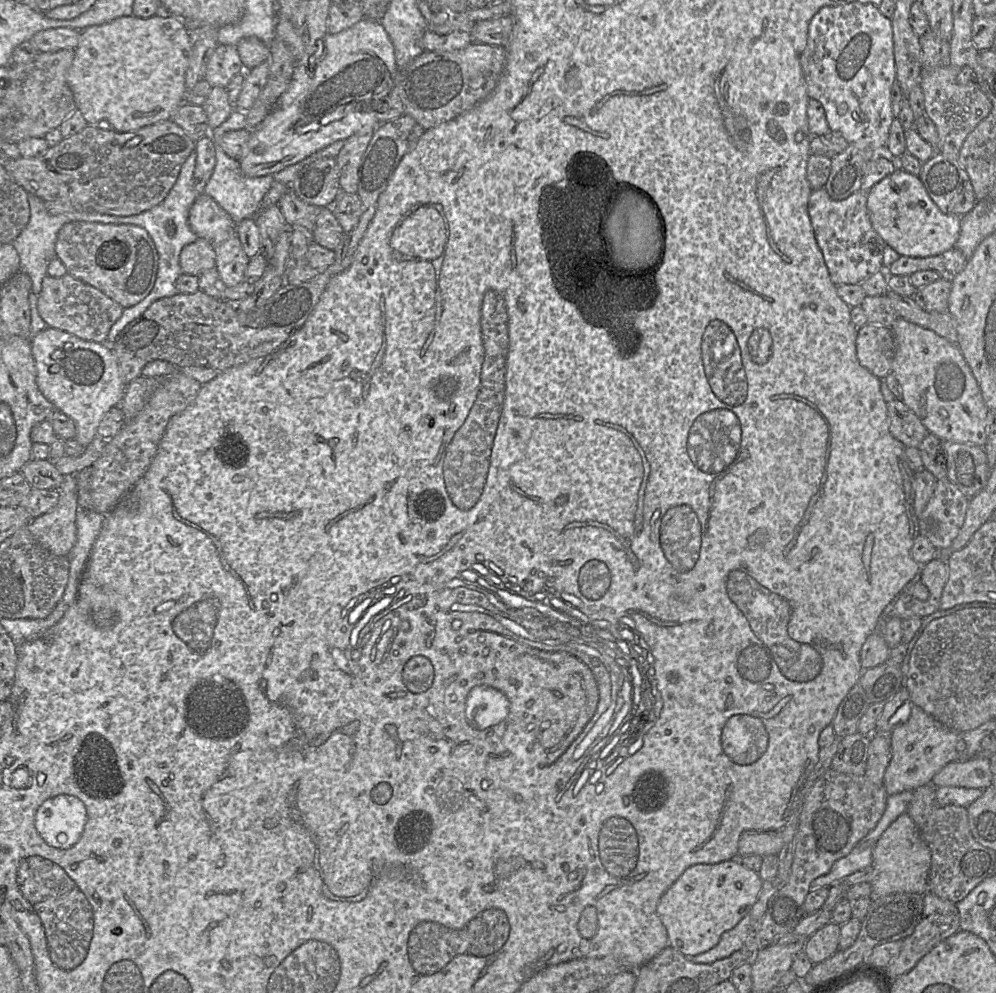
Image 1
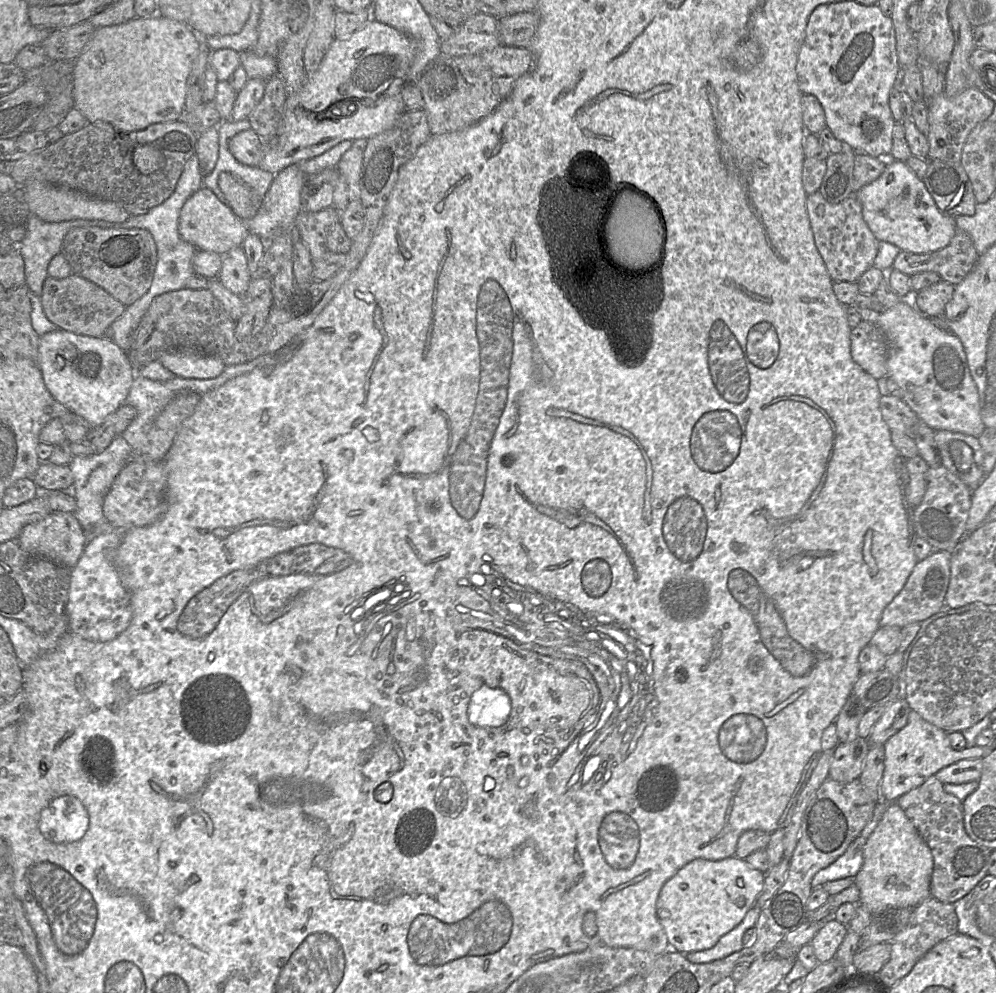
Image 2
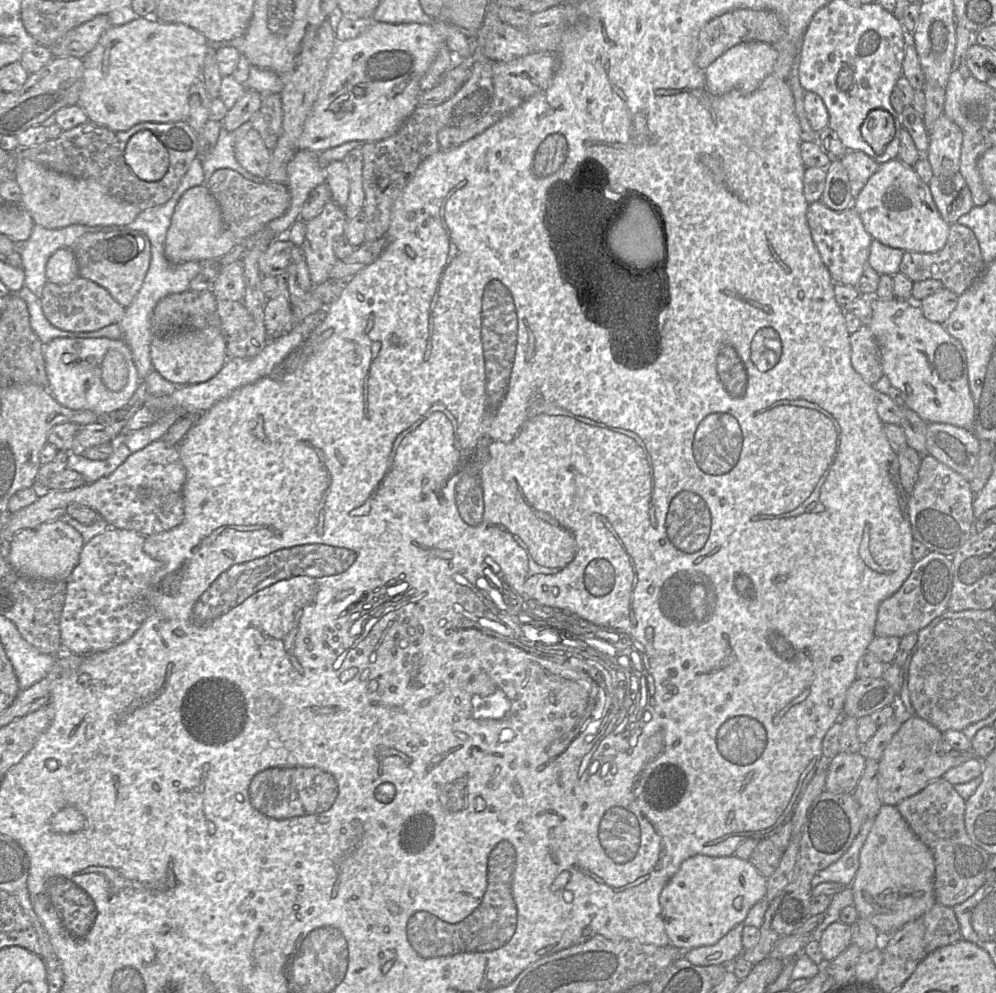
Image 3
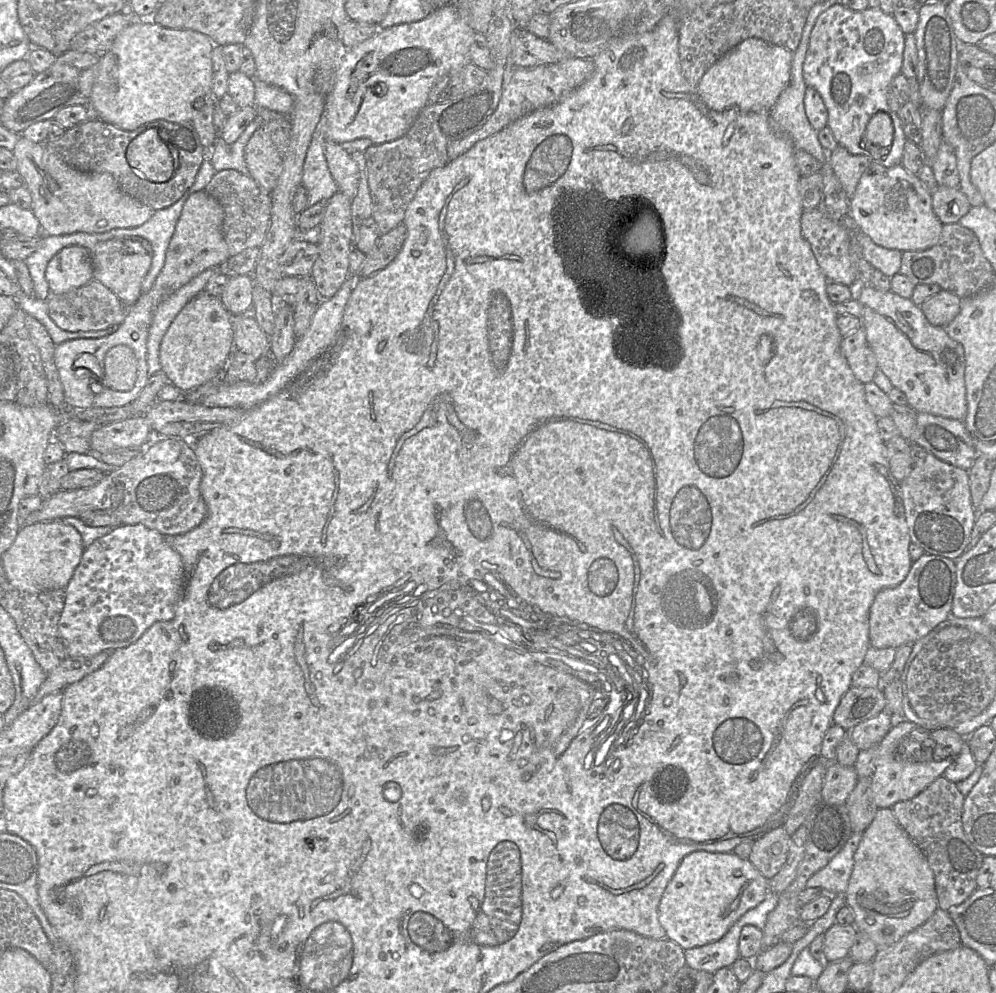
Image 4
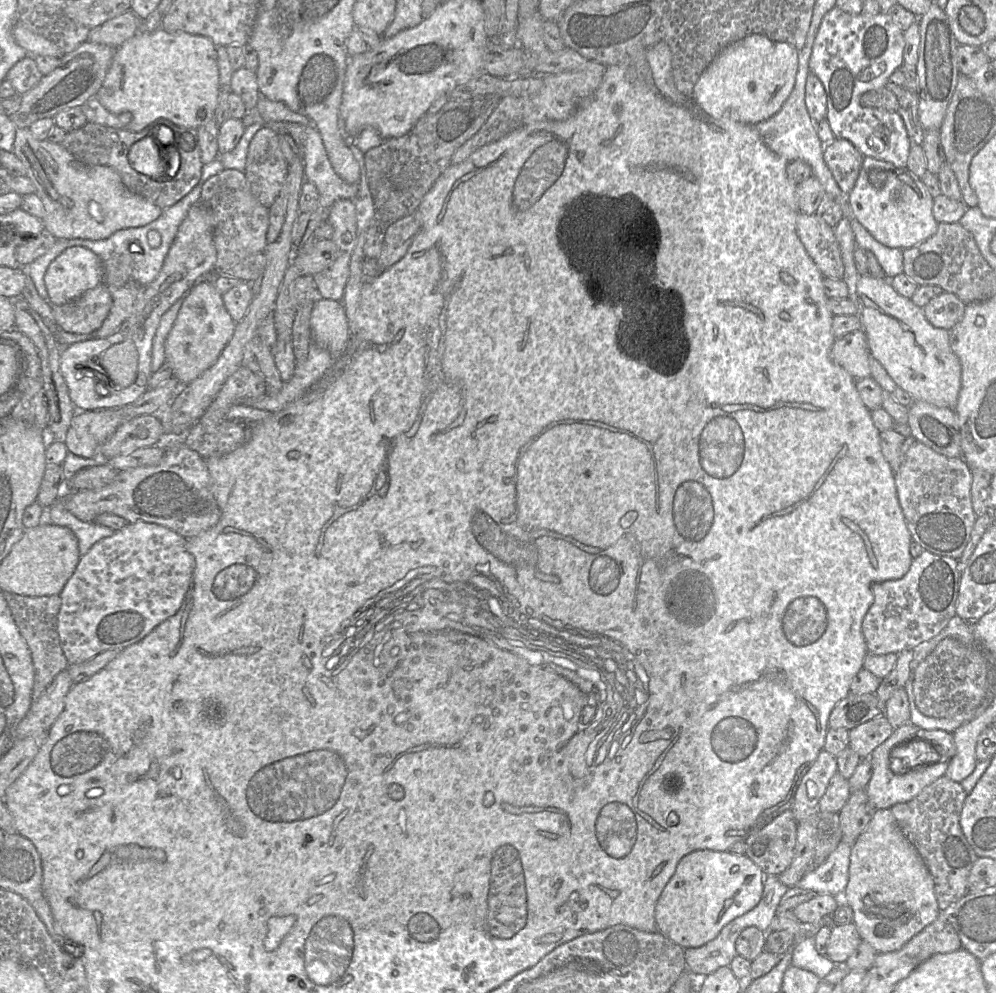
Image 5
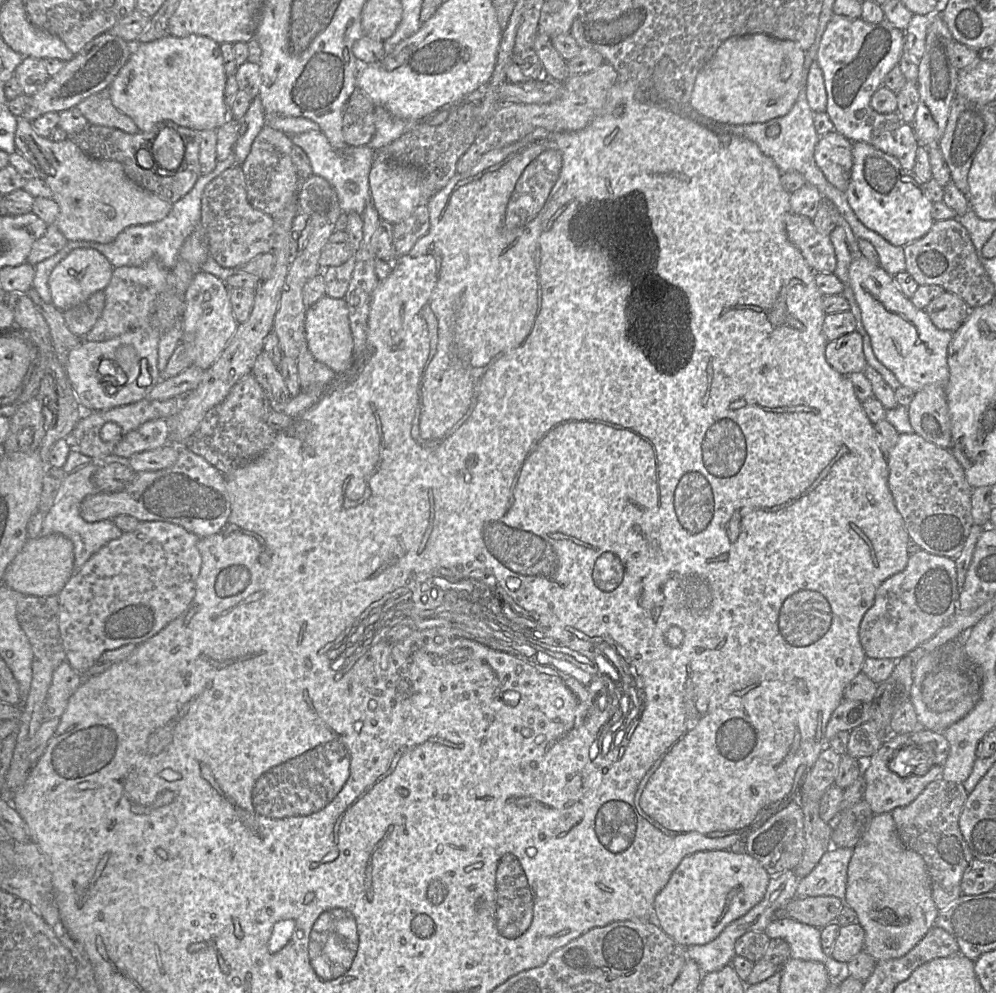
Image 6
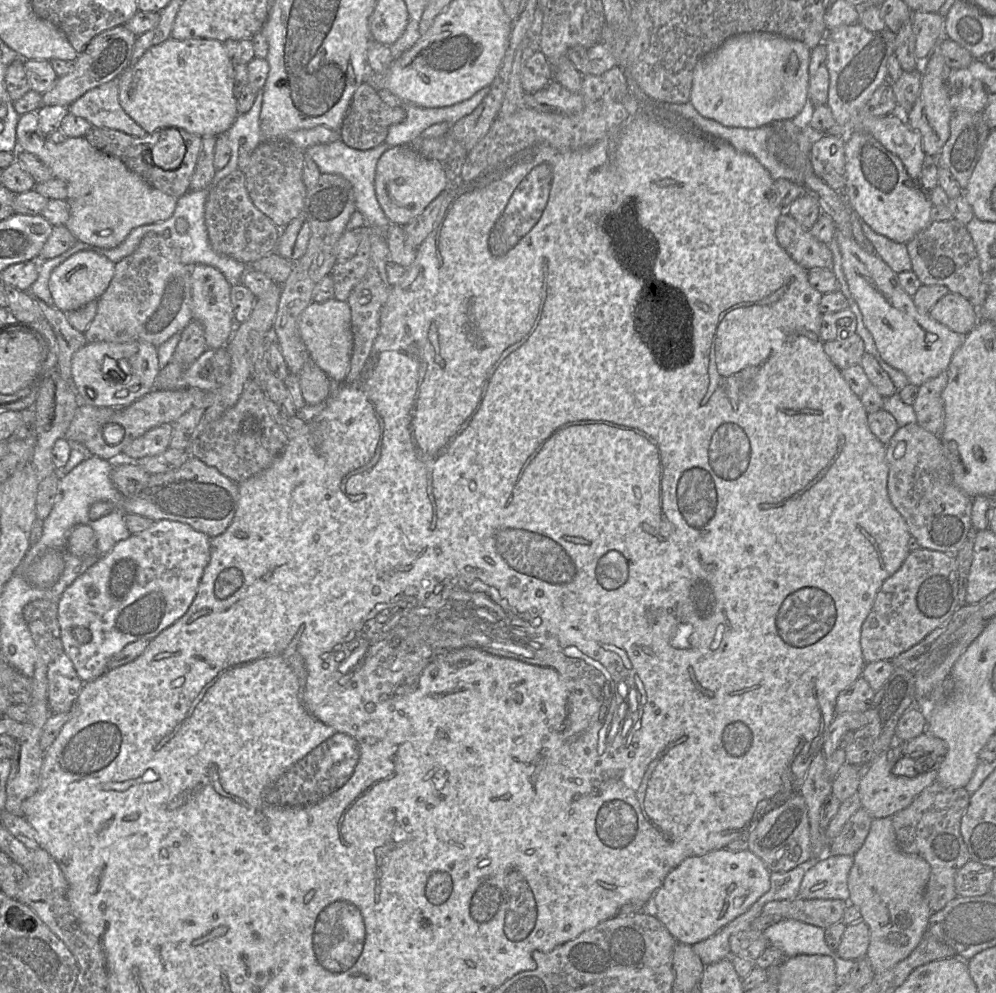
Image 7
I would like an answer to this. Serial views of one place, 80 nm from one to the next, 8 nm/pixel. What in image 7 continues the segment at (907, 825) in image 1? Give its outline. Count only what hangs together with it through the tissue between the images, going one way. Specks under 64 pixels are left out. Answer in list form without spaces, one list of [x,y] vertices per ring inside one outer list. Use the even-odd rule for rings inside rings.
[[[875,818],[862,847],[854,855],[848,876],[849,903],[859,908],[868,925],[870,943],[866,957],[875,973],[883,972],[908,957],[927,932],[932,912],[925,898],[931,868],[918,856],[902,852],[892,818]]]

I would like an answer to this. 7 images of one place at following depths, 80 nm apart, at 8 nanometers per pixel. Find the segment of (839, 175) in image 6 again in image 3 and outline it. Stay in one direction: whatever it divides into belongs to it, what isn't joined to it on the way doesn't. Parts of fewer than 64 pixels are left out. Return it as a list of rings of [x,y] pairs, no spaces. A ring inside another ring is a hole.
[[[846,151],[840,160],[848,173],[851,194],[856,199],[880,164],[862,151]]]

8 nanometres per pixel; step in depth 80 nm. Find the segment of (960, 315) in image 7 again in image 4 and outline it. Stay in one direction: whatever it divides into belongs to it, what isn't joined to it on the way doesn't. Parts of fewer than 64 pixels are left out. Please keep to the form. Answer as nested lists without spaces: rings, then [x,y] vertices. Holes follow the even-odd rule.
[[[941,291],[922,303],[920,306],[925,317],[934,326],[946,327],[961,311],[961,300],[956,294]]]

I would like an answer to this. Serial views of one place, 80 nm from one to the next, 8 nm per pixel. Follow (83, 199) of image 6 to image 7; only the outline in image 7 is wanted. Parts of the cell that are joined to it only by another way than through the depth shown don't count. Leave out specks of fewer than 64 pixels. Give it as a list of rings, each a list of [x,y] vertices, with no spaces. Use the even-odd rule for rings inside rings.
[[[31,111],[20,115],[16,135],[18,150],[35,155],[50,169],[54,178],[62,179],[67,183],[66,201],[69,205],[70,216],[65,227],[79,242],[105,249],[115,248],[134,228],[165,221],[175,211],[178,199],[152,187],[132,172],[122,160],[96,149],[85,137],[66,138],[59,144],[50,141],[48,135],[45,135],[39,128],[37,112]]]

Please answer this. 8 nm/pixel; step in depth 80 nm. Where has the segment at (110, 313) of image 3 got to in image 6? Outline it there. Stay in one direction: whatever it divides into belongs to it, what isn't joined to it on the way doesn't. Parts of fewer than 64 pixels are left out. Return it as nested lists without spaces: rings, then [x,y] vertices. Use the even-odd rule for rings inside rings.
[[[104,290],[92,294],[83,303],[62,311],[67,328],[84,338],[99,319],[105,306]]]

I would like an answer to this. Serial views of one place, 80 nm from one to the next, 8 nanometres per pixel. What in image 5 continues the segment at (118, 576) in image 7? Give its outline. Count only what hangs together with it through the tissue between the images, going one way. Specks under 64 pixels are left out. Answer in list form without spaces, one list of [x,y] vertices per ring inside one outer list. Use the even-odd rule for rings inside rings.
[[[130,523],[95,543],[81,556],[76,570],[60,593],[58,633],[69,664],[86,662],[107,650],[120,652],[146,637],[179,610],[190,589],[194,567],[195,559],[187,550],[187,539],[155,523]]]

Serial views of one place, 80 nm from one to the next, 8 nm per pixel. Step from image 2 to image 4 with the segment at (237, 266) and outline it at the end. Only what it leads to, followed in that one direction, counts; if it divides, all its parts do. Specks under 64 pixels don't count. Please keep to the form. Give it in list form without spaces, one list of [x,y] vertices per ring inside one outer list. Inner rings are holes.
[[[249,275],[229,277],[219,296],[226,310],[233,315],[249,312],[252,305],[252,279]]]

